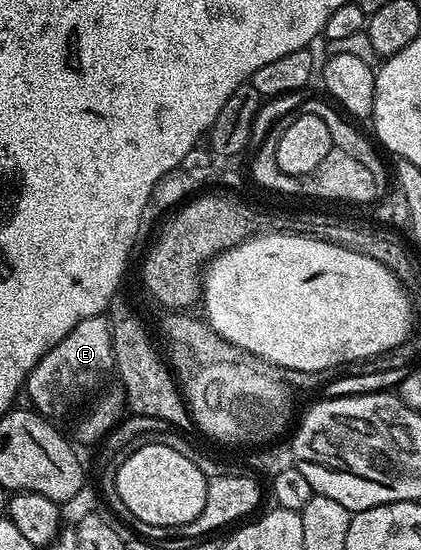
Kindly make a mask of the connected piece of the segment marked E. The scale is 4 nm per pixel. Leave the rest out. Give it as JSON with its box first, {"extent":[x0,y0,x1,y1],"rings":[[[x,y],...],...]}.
{"extent":[26,316,114,419],"rings":[[[107,316],[82,319],[28,373],[26,392],[32,400],[32,409],[49,419],[64,417],[75,405],[80,405],[96,389],[96,384],[114,369],[112,359],[112,332]]]}

